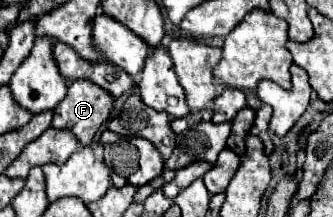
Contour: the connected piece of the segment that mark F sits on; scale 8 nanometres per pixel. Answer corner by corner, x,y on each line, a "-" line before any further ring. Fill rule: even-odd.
88,79
70,83
68,95
56,105
52,127
70,129
80,145
90,145
94,133
108,121
114,97

